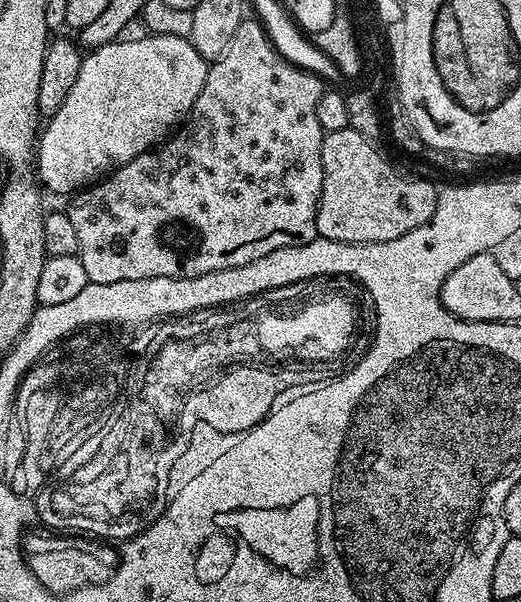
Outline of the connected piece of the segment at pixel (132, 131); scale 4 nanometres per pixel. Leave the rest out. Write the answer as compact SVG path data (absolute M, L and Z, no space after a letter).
M153 33L146 37L124 37L84 57L77 84L73 84L65 104L42 127L37 142L37 178L46 189L48 186L55 194L74 195L162 143L190 115L197 96L201 96L209 64L193 48L190 38Z

